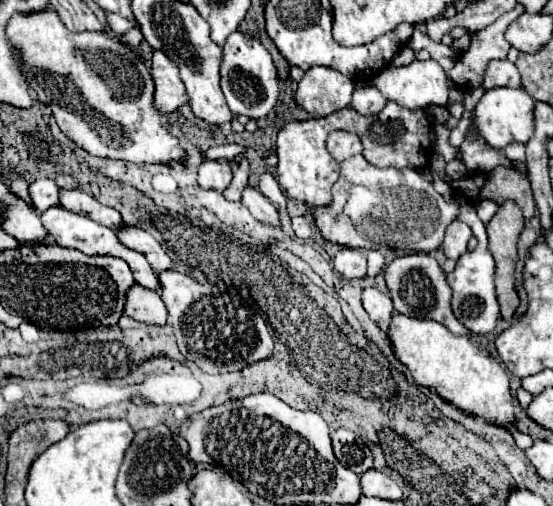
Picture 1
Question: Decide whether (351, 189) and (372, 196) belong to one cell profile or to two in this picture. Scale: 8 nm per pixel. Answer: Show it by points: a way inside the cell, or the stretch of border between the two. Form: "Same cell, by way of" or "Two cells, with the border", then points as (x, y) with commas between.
Same cell, by way of (362, 194)

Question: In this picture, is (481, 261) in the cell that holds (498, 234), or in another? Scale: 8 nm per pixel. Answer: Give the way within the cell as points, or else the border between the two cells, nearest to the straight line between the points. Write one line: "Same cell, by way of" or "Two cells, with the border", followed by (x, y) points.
Two cells, with the border (486, 225), (488, 249), (496, 266), (494, 285), (502, 318)

